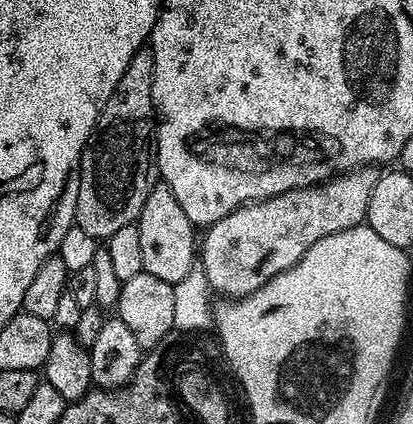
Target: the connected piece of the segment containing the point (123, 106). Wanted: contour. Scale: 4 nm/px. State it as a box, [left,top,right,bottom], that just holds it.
[73,46,155,242]

